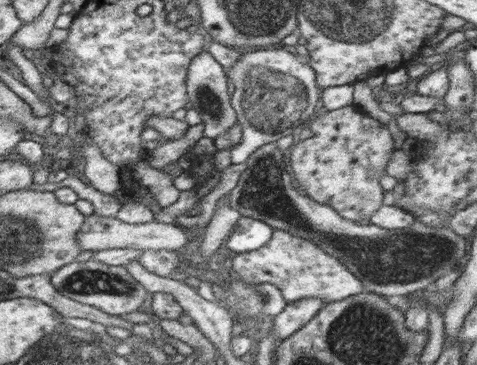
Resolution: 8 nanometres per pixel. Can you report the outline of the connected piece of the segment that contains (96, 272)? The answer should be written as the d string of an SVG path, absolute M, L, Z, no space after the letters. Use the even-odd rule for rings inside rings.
M87 260L72 261L52 274L51 282L58 292L76 302L99 308L109 315L123 316L146 307L150 294L123 266L108 266Z

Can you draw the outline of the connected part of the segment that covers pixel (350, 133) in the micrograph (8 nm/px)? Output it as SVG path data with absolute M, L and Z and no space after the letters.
M351 105L316 113L306 124L312 130L312 136L292 148L292 176L308 197L331 206L342 218L351 221L370 218L383 205L384 191L379 179L395 150L387 126L356 112Z

